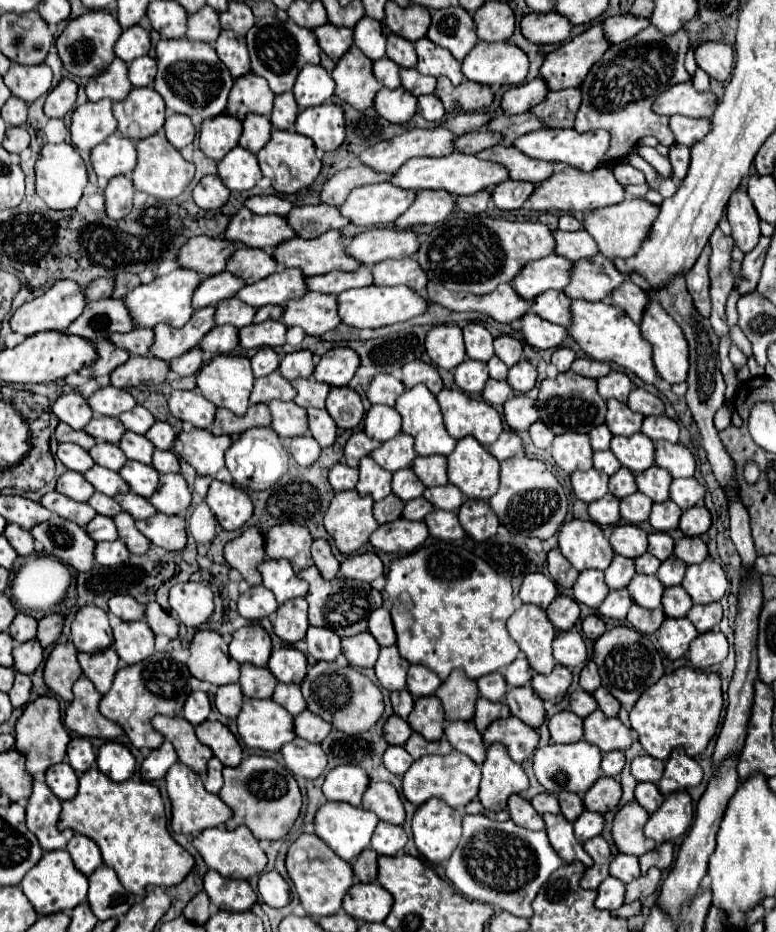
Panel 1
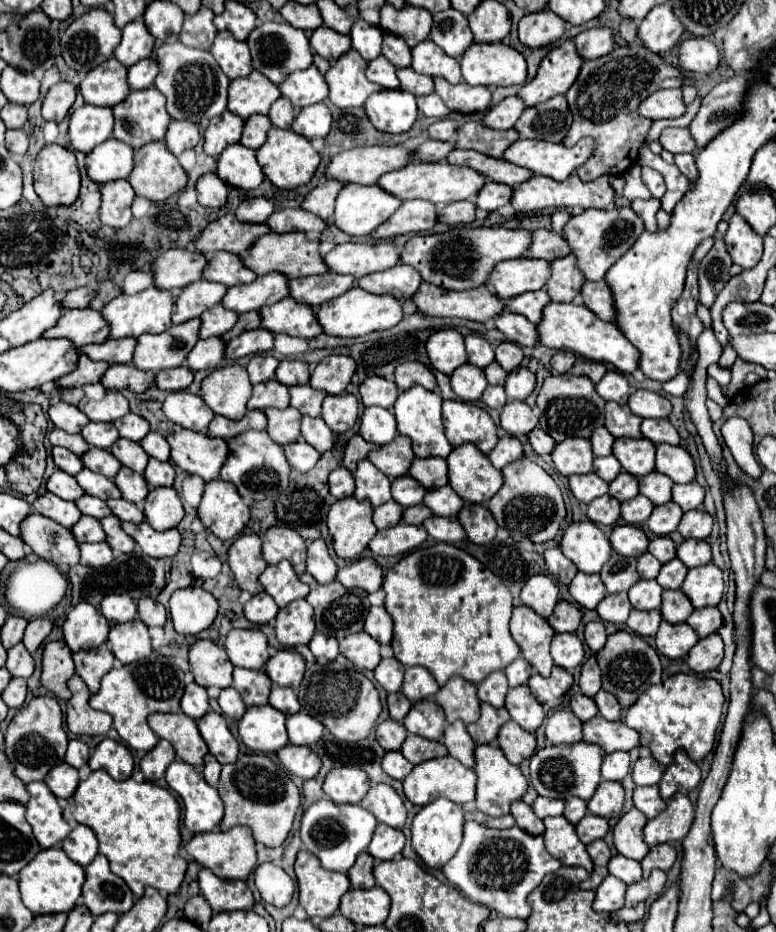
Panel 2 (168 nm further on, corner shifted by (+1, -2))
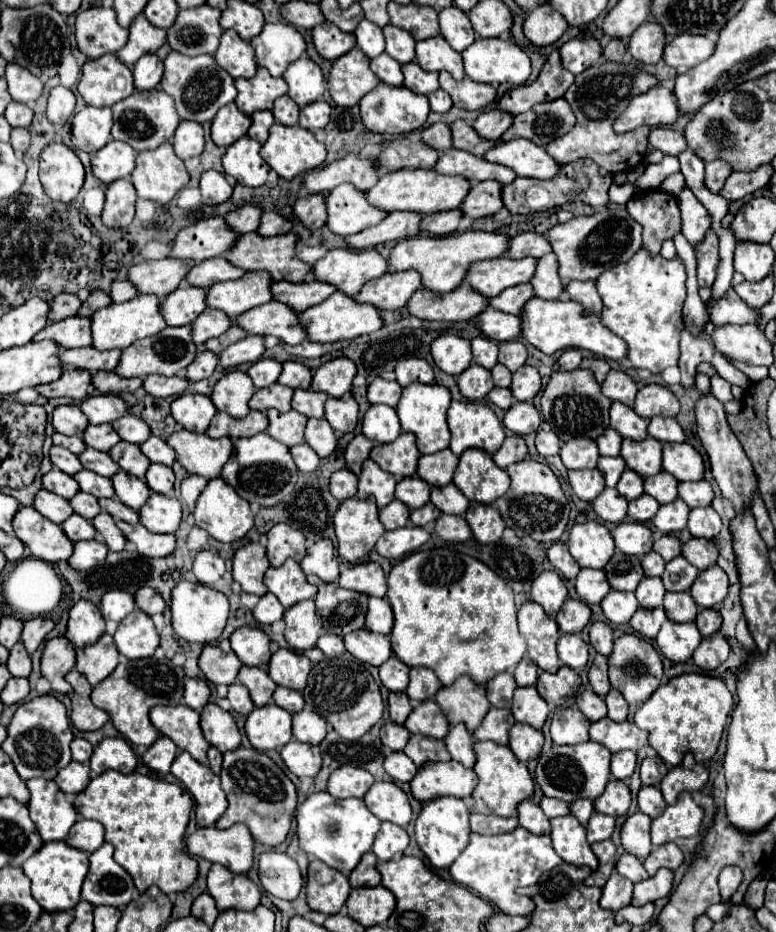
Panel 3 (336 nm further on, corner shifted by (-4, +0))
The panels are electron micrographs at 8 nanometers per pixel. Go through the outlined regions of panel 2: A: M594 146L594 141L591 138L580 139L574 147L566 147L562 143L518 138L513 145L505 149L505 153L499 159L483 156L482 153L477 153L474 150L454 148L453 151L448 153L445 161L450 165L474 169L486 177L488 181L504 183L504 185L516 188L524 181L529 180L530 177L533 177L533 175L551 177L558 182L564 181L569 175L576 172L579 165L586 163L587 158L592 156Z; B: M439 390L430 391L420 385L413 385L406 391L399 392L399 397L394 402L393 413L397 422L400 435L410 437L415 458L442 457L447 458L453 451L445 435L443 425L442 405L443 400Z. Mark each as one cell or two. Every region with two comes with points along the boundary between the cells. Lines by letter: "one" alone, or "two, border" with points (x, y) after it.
A: two, border (501, 158), (519, 166), (524, 166), (533, 174)
B: one

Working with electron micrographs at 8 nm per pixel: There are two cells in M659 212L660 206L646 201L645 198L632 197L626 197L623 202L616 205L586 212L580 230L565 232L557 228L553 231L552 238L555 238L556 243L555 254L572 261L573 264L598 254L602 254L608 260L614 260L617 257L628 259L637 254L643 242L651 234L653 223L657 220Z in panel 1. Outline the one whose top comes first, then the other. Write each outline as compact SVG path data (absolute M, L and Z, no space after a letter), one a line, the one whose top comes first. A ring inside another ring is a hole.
M626 197L621 203L600 207L599 210L586 212L582 224L588 235L591 235L596 246L599 246L599 254L608 260L615 258L628 259L636 255L643 242L651 234L653 223L657 220L660 212L660 206L646 201L645 198Z
M583 226L574 232L565 232L557 228L553 231L552 238L555 238L556 243L555 254L572 261L573 264L599 254L599 246L596 246L596 241L588 235Z

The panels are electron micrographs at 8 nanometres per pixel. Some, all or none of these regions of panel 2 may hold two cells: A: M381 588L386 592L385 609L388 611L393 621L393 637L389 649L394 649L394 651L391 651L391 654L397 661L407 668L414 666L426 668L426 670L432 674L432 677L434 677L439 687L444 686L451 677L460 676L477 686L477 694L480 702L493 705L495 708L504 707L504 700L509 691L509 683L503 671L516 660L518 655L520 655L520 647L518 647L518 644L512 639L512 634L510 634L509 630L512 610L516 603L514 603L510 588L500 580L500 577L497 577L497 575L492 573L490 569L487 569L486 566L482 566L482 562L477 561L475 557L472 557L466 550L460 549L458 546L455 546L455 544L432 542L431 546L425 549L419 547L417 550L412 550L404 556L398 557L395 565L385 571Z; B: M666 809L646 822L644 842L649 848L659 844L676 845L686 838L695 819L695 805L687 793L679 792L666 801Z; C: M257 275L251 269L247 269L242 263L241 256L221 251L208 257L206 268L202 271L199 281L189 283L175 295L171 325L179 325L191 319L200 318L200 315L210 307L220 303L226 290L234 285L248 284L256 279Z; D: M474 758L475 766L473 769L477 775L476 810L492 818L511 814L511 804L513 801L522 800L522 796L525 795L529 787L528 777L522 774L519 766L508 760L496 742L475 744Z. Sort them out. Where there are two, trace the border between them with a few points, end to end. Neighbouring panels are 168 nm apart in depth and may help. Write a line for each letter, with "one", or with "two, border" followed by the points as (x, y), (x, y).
A: two, border (502, 671), (491, 672), (476, 685)
B: one
C: two, border (201, 278), (213, 282), (221, 282), (229, 287)
D: one

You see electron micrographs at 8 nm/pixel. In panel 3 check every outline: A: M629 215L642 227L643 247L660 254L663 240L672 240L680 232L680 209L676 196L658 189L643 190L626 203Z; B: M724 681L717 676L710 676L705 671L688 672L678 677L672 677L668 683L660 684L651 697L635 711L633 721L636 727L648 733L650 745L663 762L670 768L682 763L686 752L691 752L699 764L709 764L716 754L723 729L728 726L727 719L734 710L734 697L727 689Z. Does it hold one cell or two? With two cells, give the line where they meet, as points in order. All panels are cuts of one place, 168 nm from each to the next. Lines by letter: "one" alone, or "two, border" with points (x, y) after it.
A: one
B: one

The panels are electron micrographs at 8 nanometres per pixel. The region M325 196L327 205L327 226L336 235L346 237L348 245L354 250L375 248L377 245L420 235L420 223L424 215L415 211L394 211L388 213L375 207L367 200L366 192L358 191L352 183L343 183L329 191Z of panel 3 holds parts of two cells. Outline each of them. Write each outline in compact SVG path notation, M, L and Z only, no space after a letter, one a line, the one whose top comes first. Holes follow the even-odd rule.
M343 183L324 196L328 213L326 225L339 236L346 237L369 229L369 227L381 223L388 214L387 211L371 205L367 200L366 192L358 191L355 186L352 186L352 183Z
M394 211L388 213L381 223L346 236L346 240L354 250L375 248L377 245L391 241L399 242L422 233L420 223L423 217L424 215L415 211Z

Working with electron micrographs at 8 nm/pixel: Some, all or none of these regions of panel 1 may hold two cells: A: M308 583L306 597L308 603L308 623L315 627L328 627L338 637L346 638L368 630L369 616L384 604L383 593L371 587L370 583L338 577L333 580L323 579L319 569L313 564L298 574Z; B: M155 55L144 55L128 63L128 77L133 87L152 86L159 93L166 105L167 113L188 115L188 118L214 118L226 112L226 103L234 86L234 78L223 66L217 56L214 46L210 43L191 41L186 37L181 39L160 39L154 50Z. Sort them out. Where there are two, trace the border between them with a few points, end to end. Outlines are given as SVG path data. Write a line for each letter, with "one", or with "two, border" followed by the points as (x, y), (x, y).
A: one
B: two, border (155, 55), (156, 73), (152, 85)

